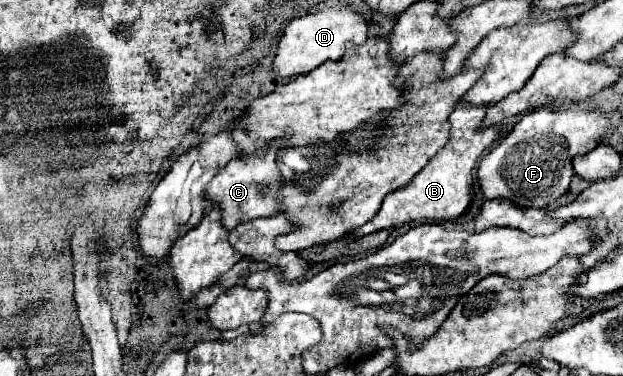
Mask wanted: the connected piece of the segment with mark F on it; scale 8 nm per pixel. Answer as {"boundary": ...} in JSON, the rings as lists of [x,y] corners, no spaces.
{"boundary":[[[539,109],[523,115],[501,143],[479,163],[477,177],[485,199],[507,199],[517,207],[545,209],[569,191],[573,157],[593,149],[607,131],[607,117],[599,111]]]}

